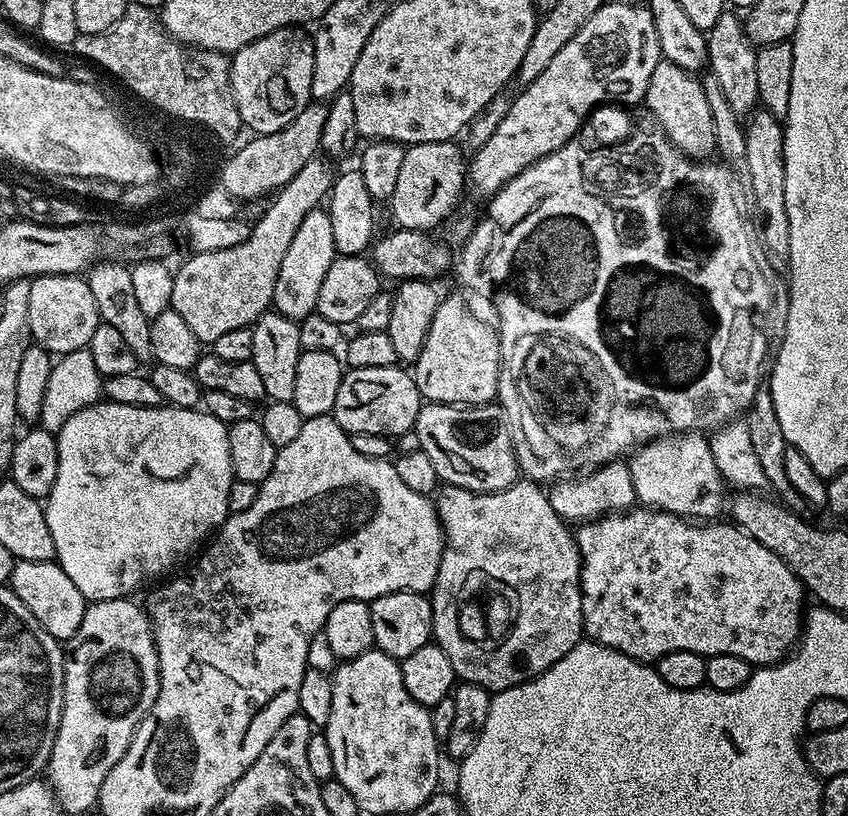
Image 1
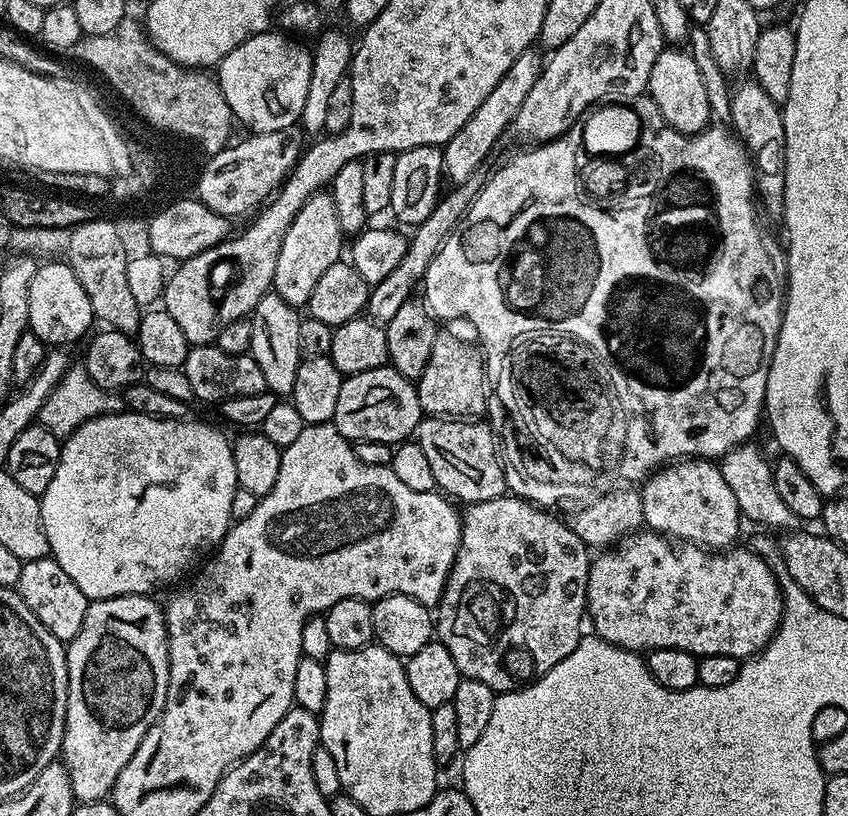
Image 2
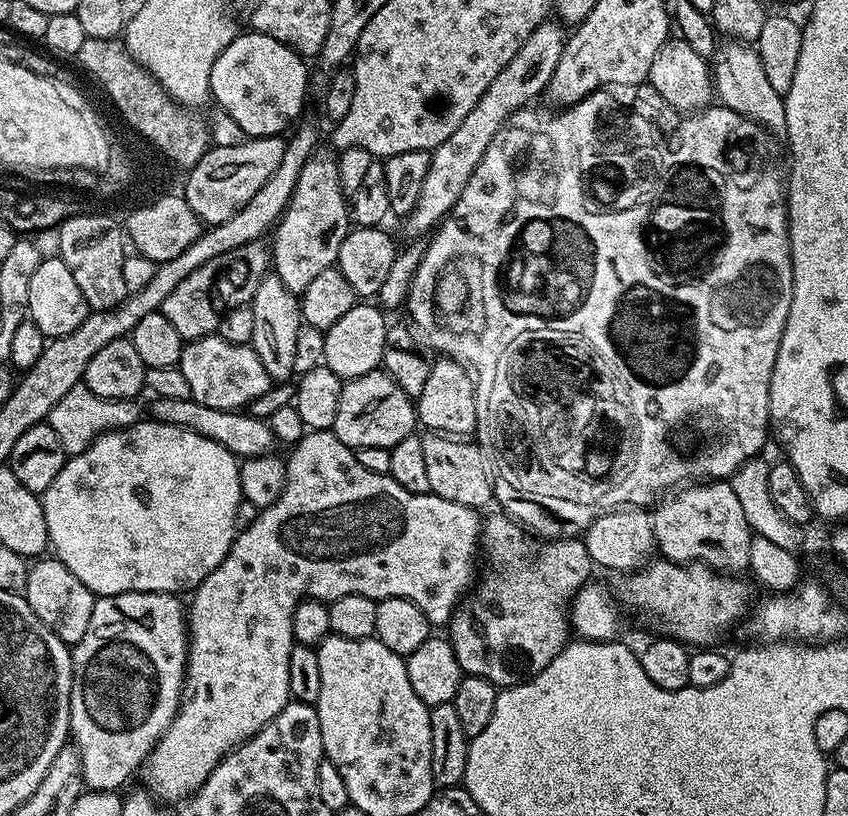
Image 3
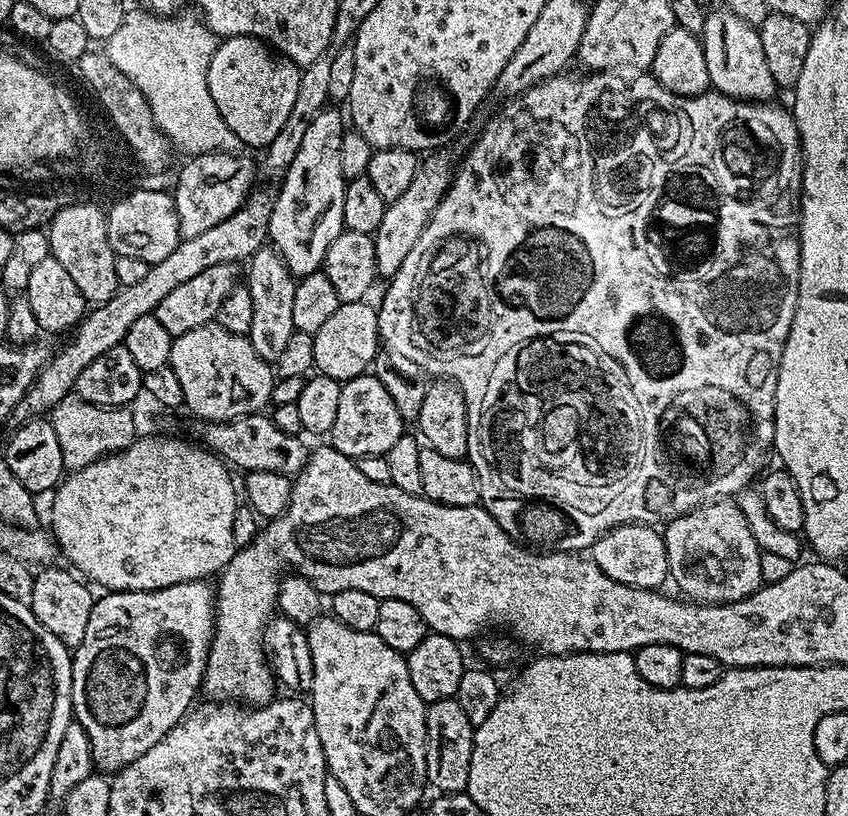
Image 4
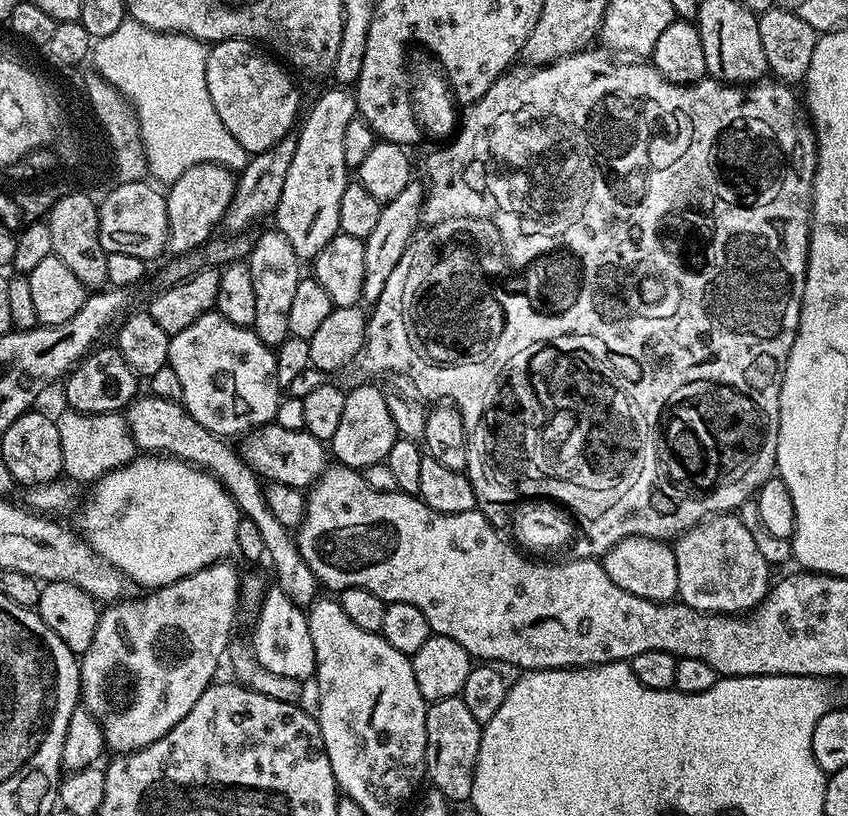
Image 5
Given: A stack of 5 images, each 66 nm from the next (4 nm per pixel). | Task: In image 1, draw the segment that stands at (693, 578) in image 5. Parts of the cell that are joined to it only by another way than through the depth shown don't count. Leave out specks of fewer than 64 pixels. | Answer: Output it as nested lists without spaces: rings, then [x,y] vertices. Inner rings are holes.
[[[693,430],[683,434],[673,434],[655,442],[640,445],[631,453],[628,469],[634,482],[636,499],[645,508],[657,512],[669,512],[675,516],[691,518],[696,522],[712,522],[717,519],[720,511],[725,511],[726,496],[724,488],[726,481],[720,476],[718,466],[715,465],[714,455],[711,454],[709,441],[699,431]]]

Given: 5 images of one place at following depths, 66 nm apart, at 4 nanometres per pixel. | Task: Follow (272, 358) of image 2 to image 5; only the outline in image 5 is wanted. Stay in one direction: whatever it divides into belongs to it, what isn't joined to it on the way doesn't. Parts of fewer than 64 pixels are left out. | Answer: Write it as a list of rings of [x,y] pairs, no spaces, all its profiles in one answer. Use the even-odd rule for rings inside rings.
[[[269,230],[253,239],[252,252],[246,262],[250,266],[250,278],[254,282],[255,317],[252,328],[266,347],[275,350],[289,337],[290,305],[302,278],[302,261],[298,254],[294,254],[294,246],[290,246],[286,234]]]

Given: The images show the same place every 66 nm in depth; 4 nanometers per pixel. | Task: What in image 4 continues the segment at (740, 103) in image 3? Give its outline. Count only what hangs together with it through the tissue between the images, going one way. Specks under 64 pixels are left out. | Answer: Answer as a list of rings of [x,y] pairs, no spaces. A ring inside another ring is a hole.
[[[717,7],[717,12],[709,11],[705,18],[702,35],[706,70],[710,70],[712,88],[735,100],[768,102],[778,92],[773,76],[766,62],[766,53],[762,50],[762,38],[757,25],[742,22],[738,14],[730,14],[726,7]]]

